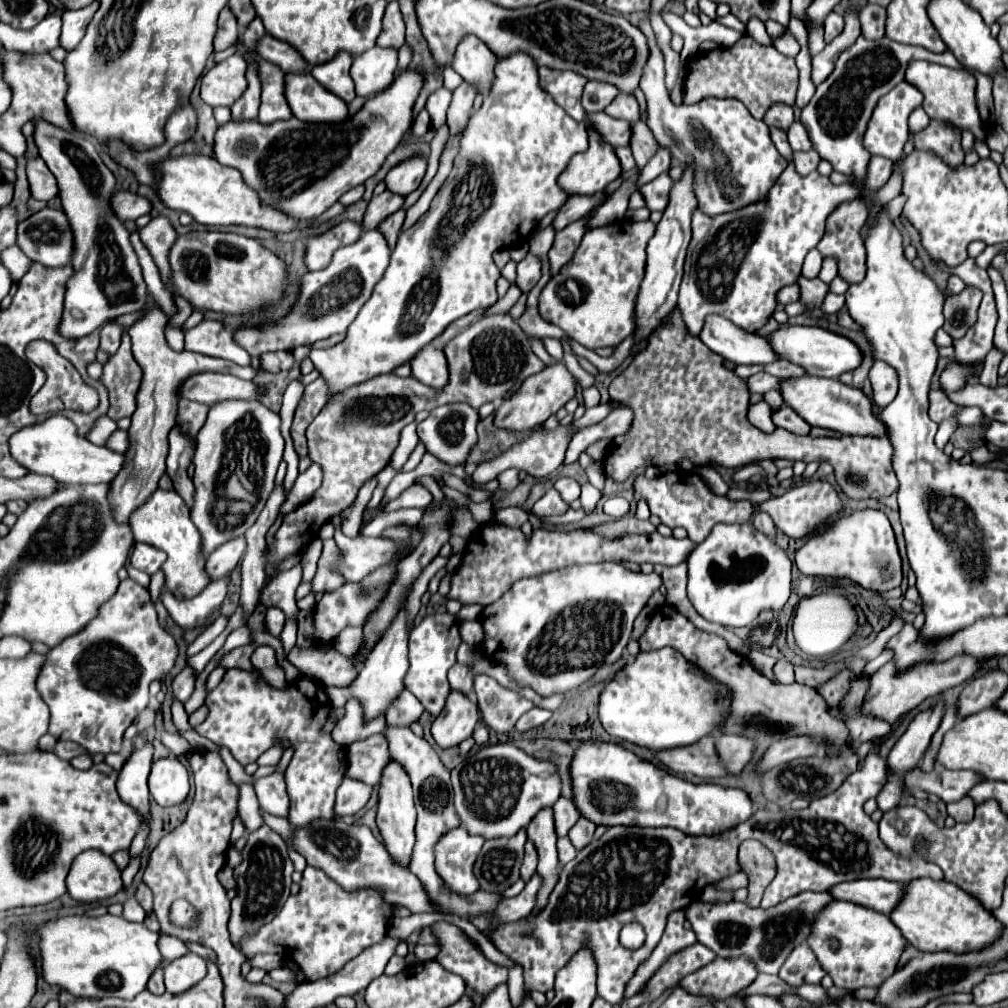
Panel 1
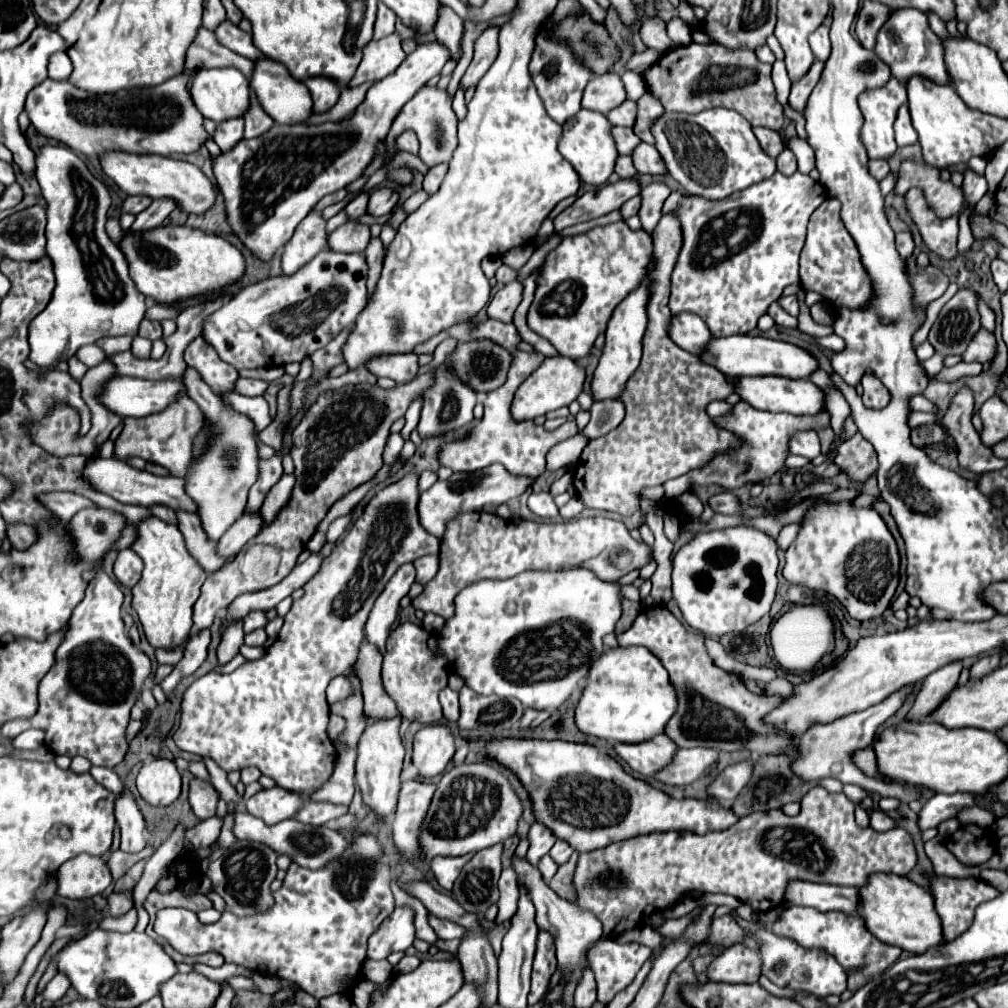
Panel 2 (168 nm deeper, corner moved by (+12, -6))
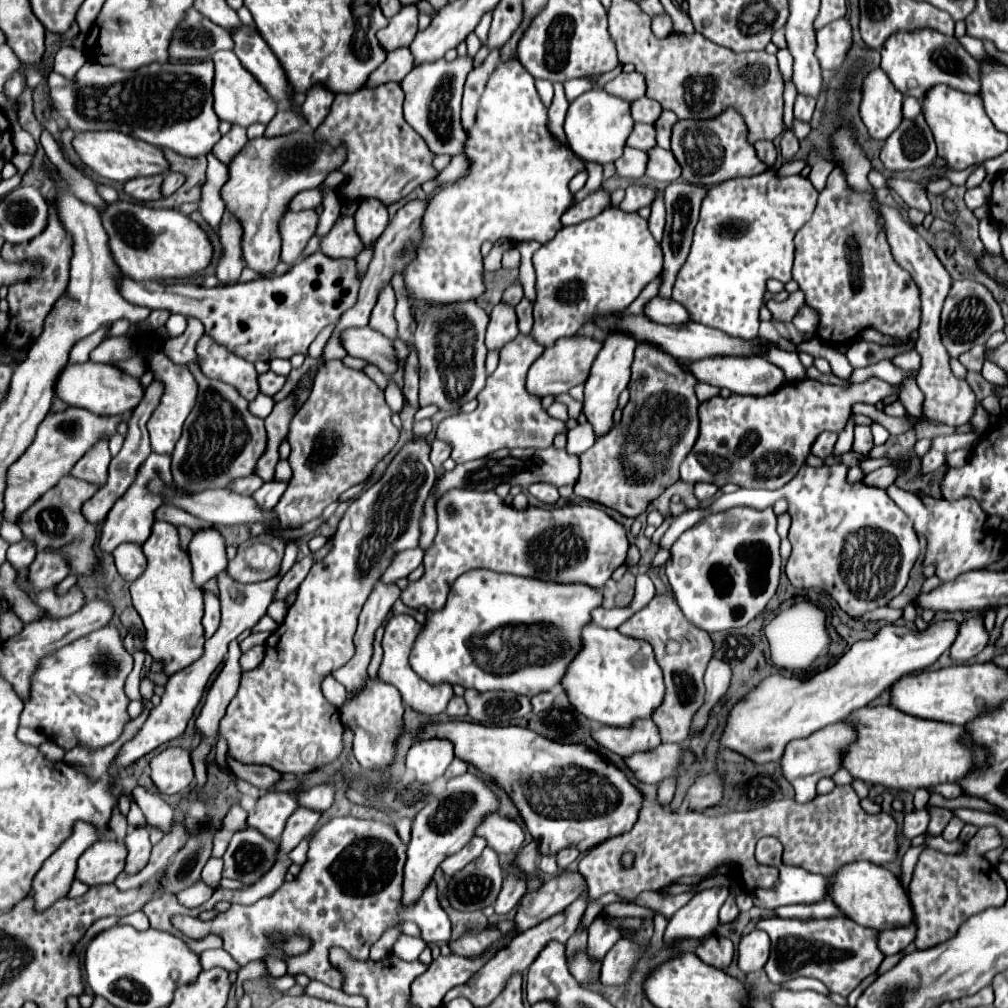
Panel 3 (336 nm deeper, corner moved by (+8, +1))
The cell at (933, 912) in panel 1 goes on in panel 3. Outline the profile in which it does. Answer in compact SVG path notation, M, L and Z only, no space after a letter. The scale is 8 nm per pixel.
M849 863L835 877L831 877L829 897L841 907L841 911L861 927L875 931L887 931L897 927L909 927L915 919L913 905L909 901L909 891L903 887L901 879L889 869L873 863Z

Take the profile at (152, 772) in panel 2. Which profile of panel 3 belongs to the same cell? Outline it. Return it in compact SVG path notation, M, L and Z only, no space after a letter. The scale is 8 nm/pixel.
M167 747L151 759L151 781L159 793L173 795L187 789L193 781L193 765L189 751L181 747Z

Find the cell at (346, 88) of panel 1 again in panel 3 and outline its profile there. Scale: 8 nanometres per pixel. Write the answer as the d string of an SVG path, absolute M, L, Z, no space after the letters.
M313 85L305 93L305 101L301 105L301 111L303 111L303 115L307 115L309 127L317 129L321 125L321 121L327 117L327 111L333 103L333 97L335 95L331 95L331 91L323 85Z

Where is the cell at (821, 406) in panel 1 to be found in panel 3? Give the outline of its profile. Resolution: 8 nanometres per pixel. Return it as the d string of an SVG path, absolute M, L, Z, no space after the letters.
M705 359L703 363L689 363L687 367L695 371L695 377L699 381L711 383L715 387L727 387L731 393L739 393L739 395L765 397L769 393L775 393L787 383L783 369L769 363L767 359Z

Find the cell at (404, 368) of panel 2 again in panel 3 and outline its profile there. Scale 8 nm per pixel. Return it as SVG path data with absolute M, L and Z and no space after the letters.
M371 327L347 331L347 335L343 335L343 347L347 347L347 353L351 357L359 357L379 367L387 377L391 377L399 369L393 341L379 331L373 331Z

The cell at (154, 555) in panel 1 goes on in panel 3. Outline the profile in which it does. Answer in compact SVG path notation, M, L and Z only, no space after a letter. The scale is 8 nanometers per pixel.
M137 543L119 545L113 551L113 557L115 557L115 565L117 565L119 575L129 583L135 581L147 567L147 559L141 551L141 545L137 545Z

